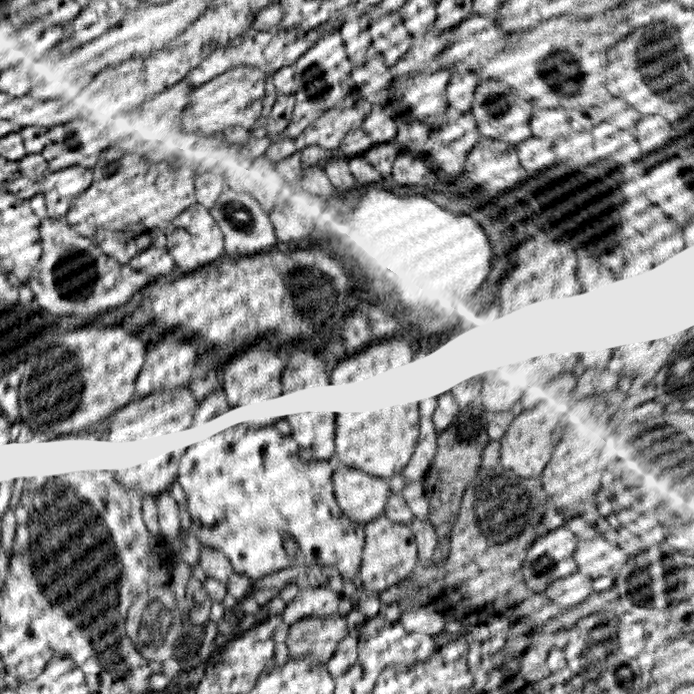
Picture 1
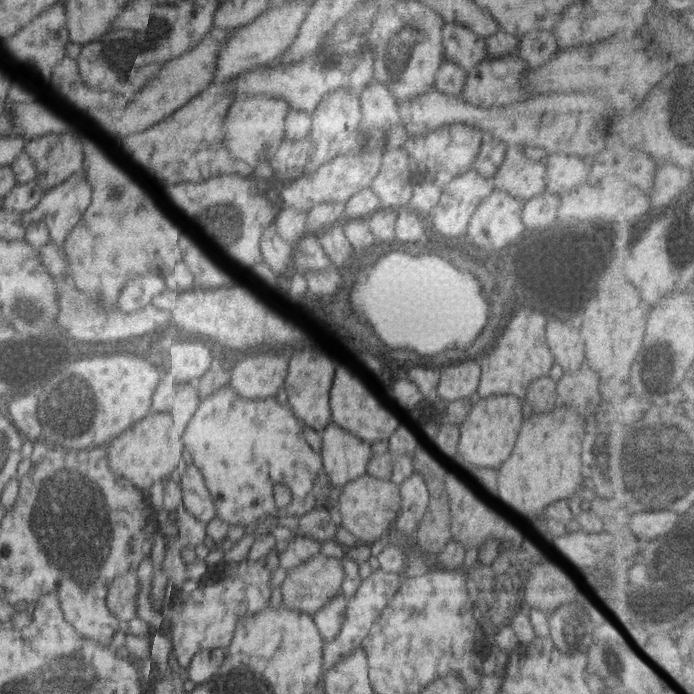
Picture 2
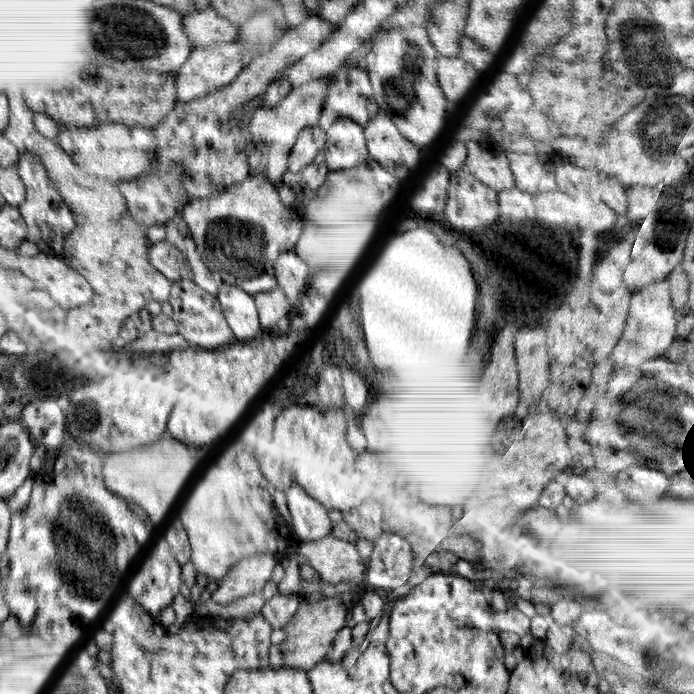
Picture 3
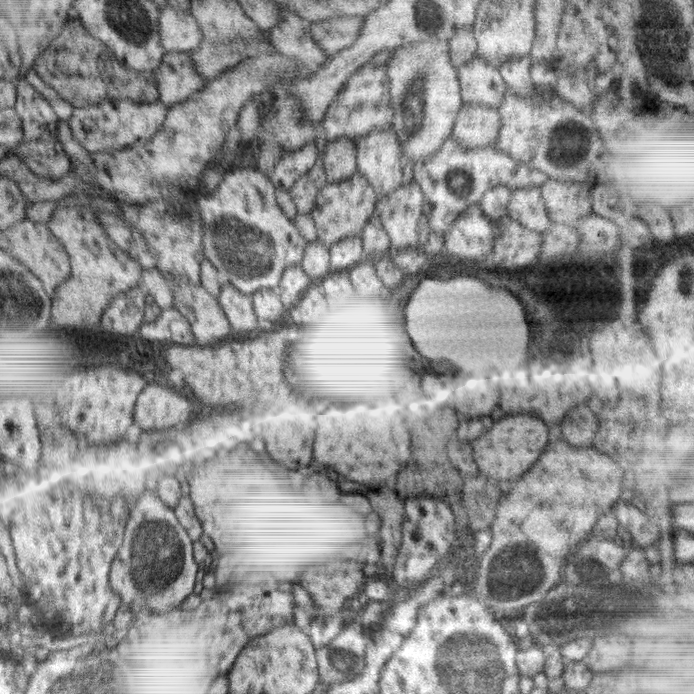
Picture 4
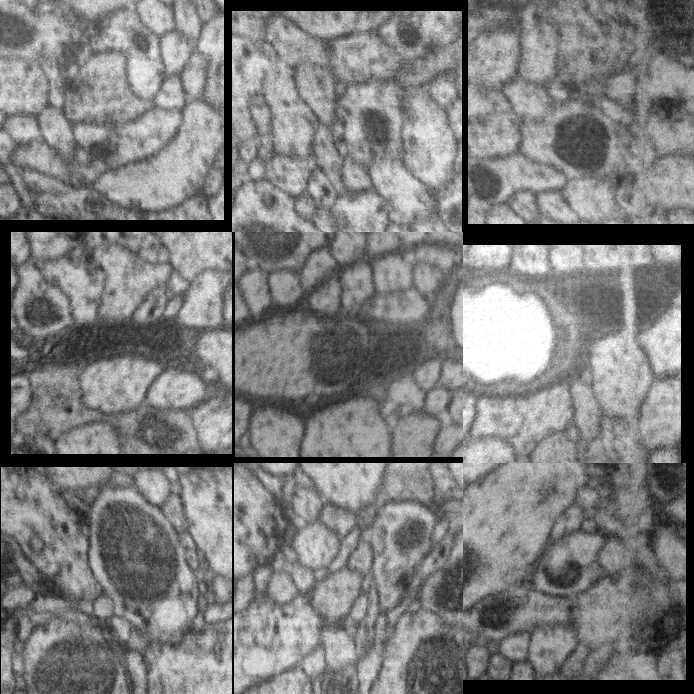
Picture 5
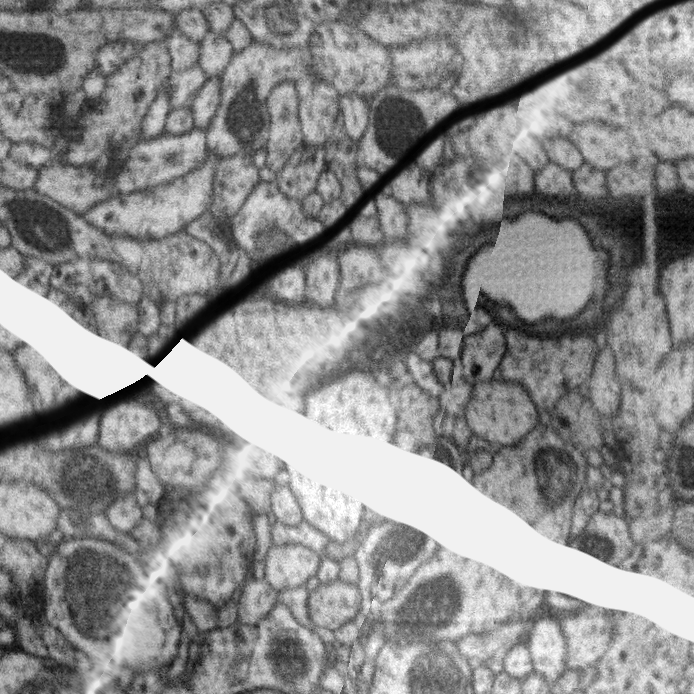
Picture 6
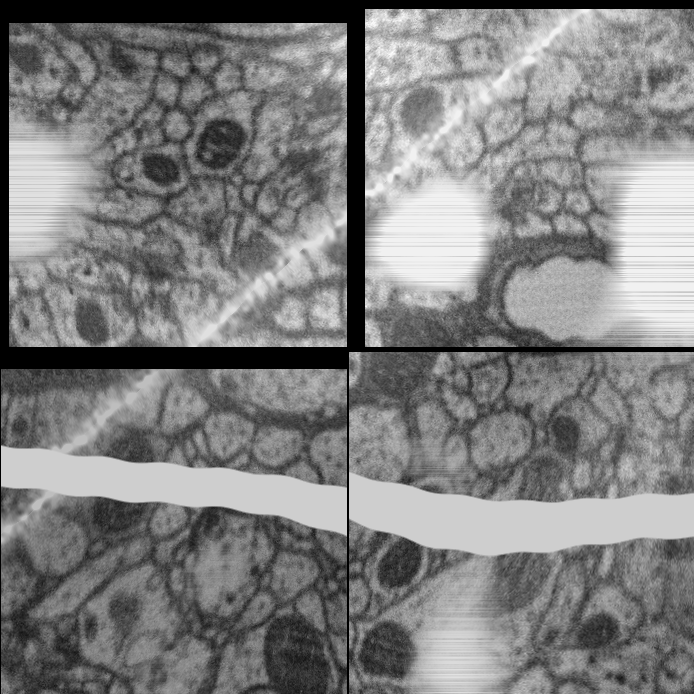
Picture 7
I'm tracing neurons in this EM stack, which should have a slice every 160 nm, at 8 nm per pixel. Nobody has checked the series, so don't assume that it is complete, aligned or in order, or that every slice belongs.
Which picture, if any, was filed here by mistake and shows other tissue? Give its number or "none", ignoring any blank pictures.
none

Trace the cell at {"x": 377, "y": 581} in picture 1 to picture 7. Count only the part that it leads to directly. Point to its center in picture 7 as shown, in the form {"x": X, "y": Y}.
{"x": 293, "y": 573}

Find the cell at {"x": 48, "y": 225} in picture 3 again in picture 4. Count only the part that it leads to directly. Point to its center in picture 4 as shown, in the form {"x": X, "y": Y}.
{"x": 42, "y": 152}

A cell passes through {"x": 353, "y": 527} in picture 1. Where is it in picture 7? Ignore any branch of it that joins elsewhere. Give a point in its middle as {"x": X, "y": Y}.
{"x": 234, "y": 553}

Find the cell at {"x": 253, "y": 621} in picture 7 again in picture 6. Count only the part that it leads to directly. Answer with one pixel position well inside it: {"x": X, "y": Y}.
{"x": 259, "y": 599}

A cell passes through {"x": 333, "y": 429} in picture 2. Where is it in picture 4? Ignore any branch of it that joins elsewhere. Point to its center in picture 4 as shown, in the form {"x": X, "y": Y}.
{"x": 320, "y": 491}

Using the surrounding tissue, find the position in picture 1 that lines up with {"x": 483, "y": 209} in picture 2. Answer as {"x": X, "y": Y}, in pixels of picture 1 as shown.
{"x": 481, "y": 158}

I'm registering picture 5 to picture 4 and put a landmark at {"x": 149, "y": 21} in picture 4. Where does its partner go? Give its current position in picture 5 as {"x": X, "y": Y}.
{"x": 158, "y": 33}

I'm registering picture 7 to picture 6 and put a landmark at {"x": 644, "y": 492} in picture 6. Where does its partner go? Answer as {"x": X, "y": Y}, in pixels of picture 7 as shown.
{"x": 646, "y": 474}

